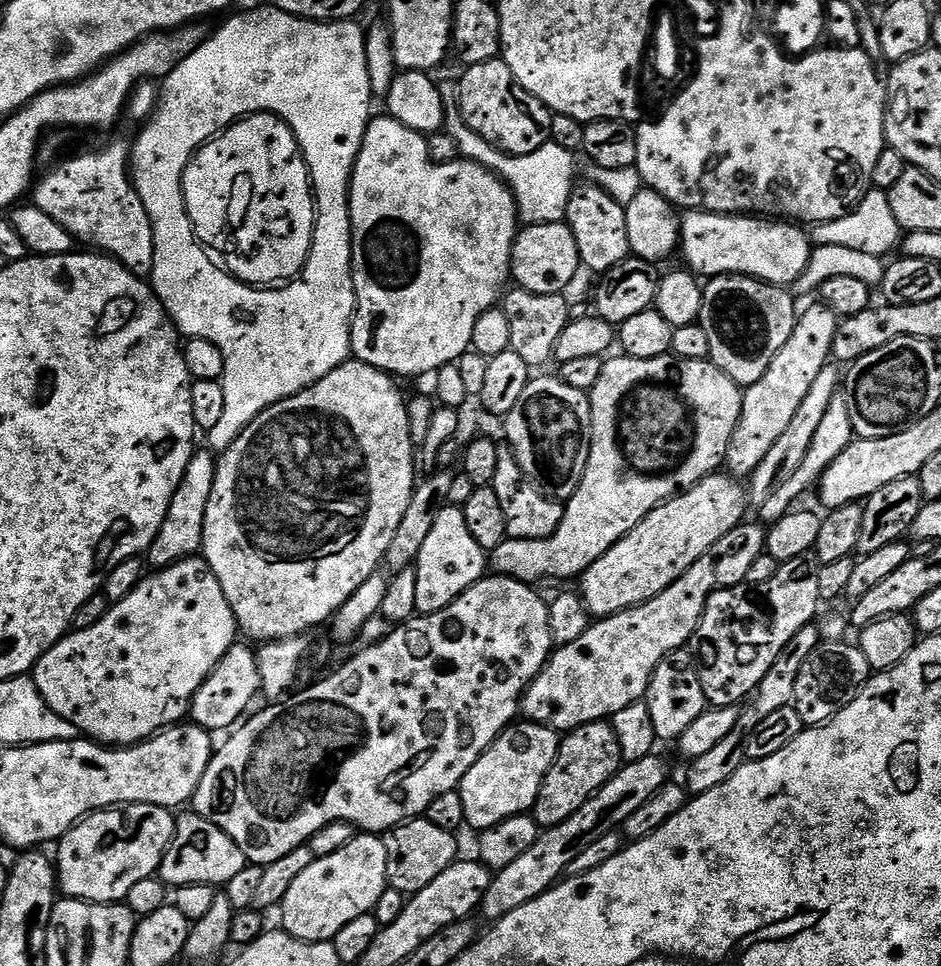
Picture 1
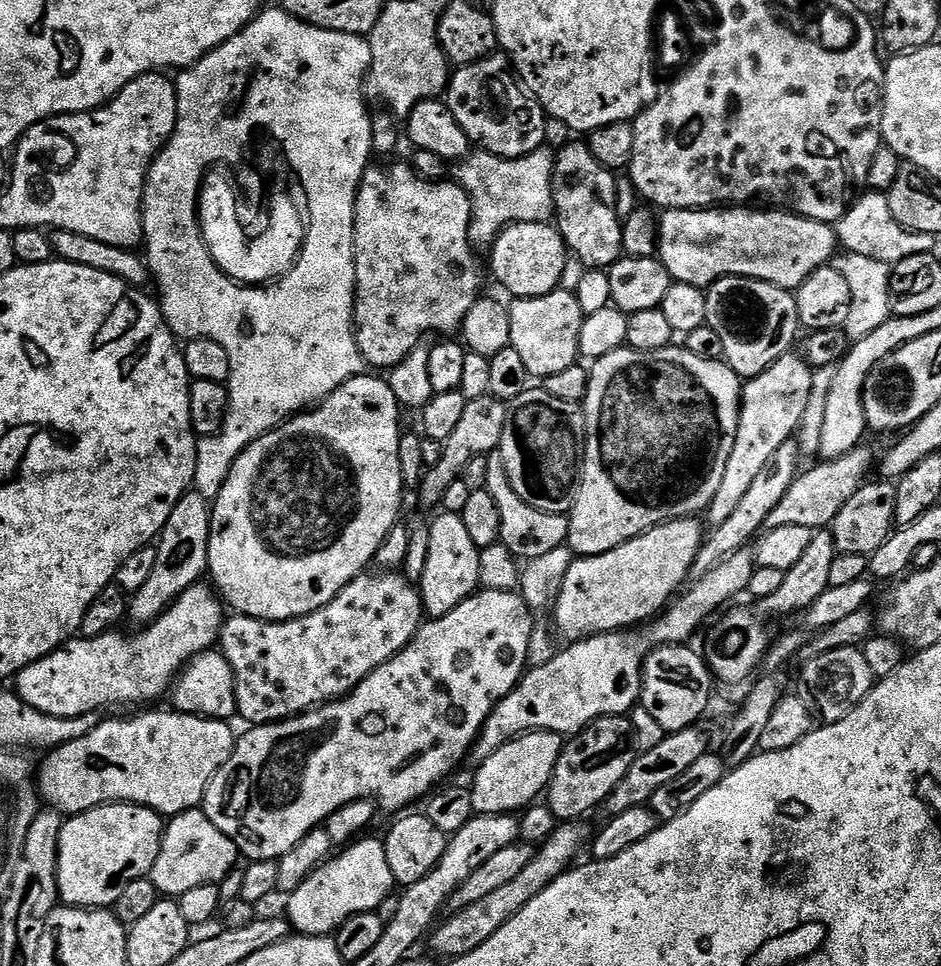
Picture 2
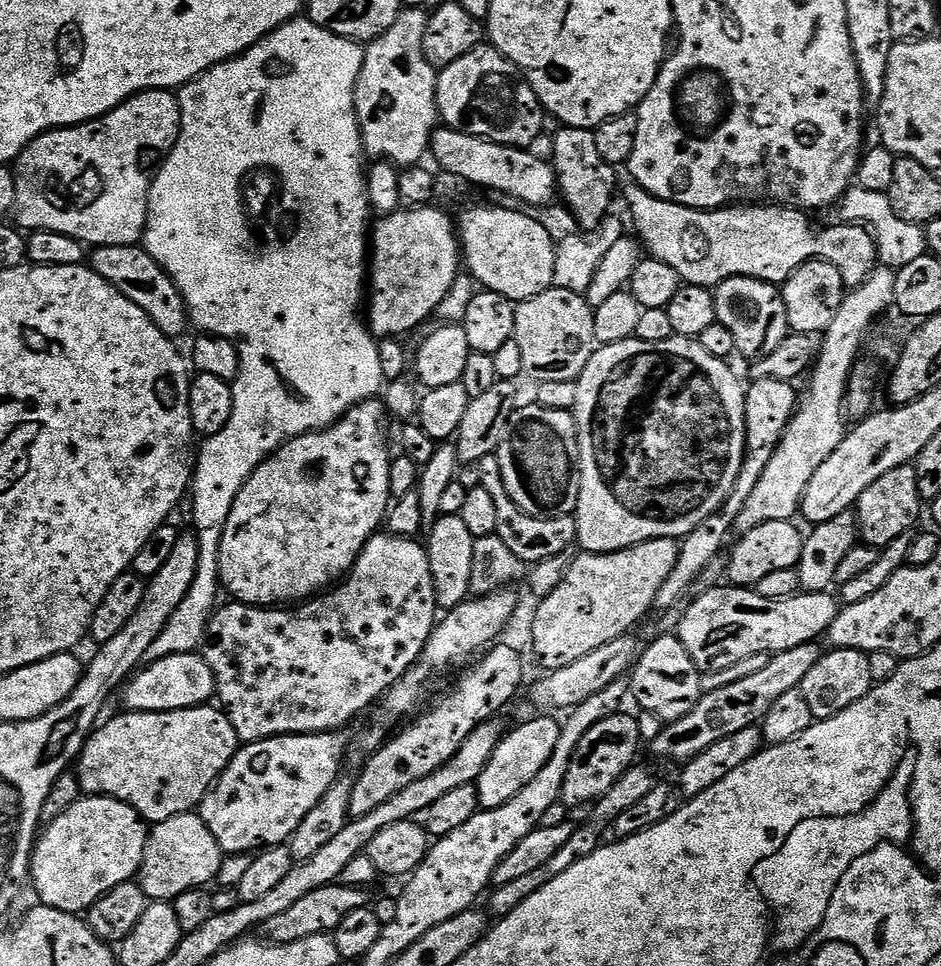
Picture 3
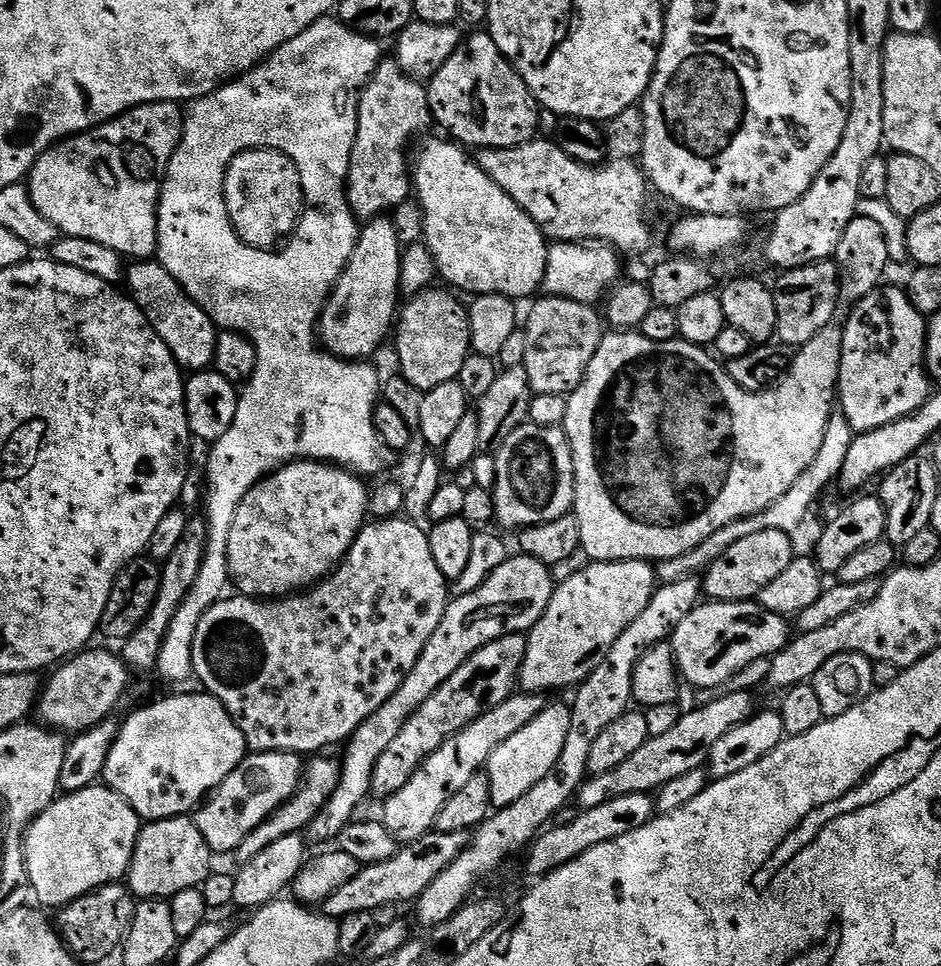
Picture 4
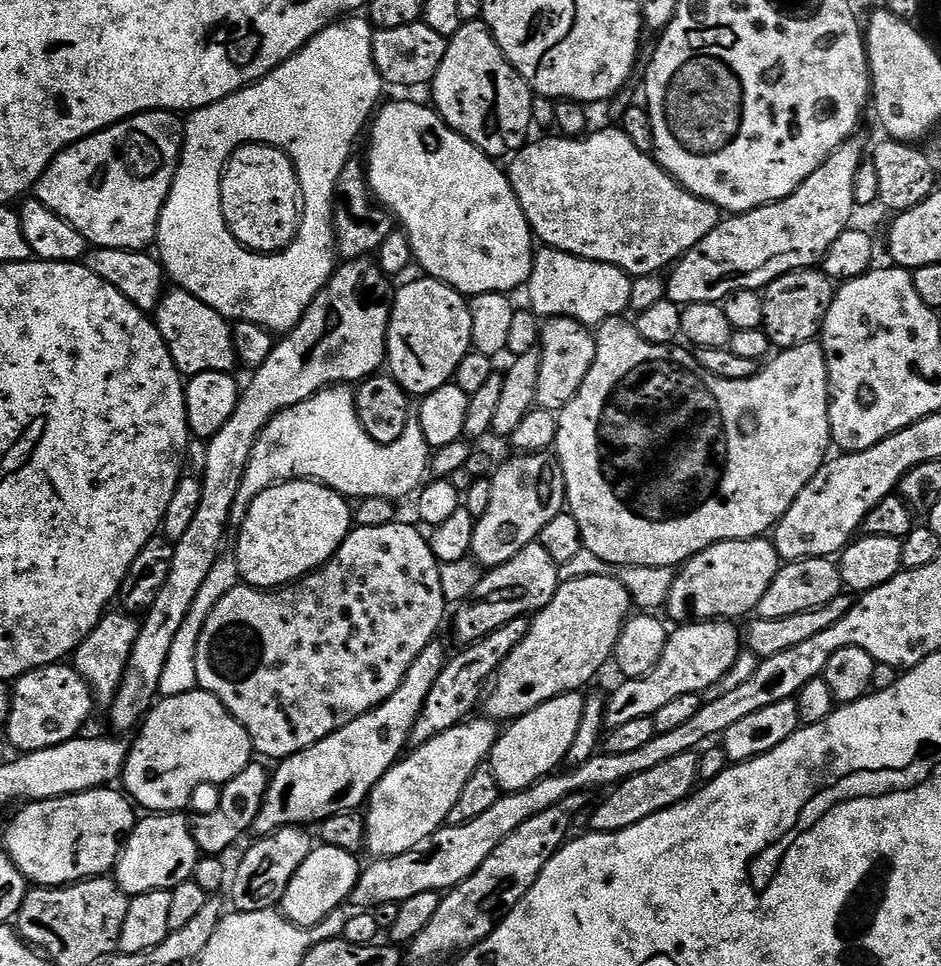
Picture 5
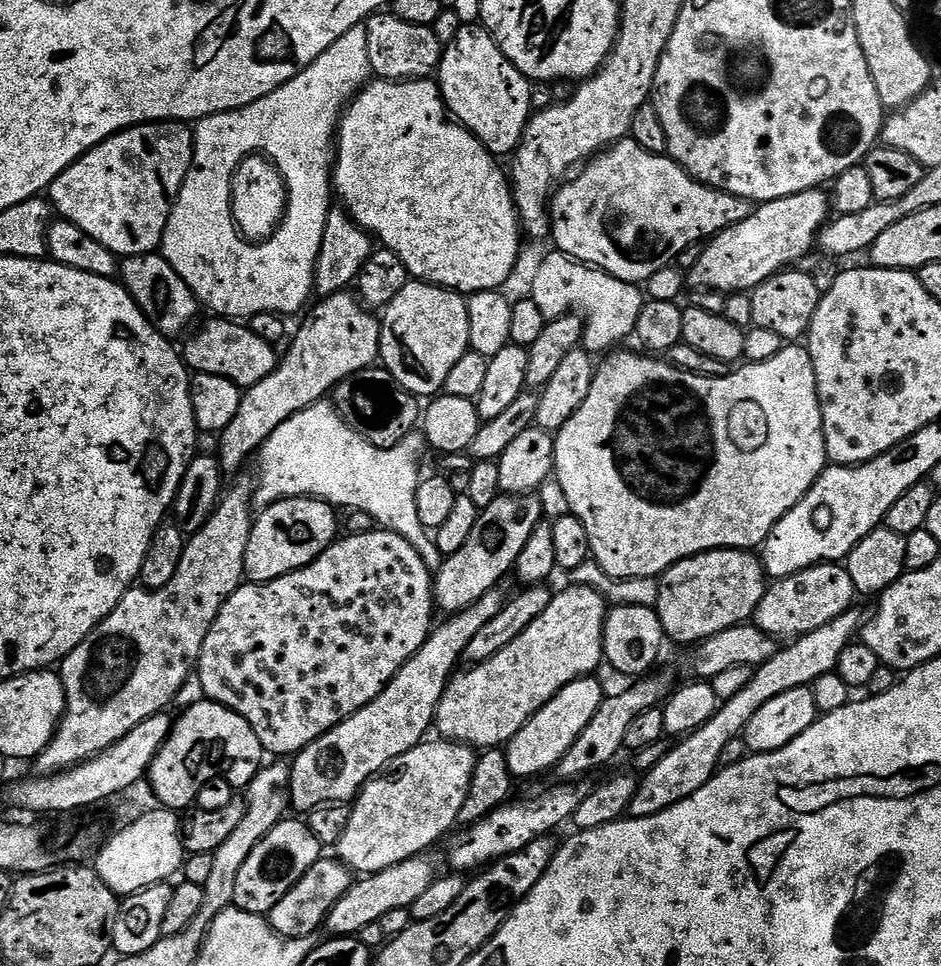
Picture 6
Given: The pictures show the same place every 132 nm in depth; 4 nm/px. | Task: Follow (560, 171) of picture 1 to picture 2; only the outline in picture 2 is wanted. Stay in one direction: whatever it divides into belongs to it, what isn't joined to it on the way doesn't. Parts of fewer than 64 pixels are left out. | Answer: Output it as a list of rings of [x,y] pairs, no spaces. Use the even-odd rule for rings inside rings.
[[[545,146],[534,150],[523,160],[507,160],[483,150],[476,150],[455,165],[455,183],[467,190],[472,203],[472,221],[468,236],[472,238],[473,245],[495,244],[496,237],[509,224],[542,224],[555,217],[552,189],[555,161],[553,149]]]

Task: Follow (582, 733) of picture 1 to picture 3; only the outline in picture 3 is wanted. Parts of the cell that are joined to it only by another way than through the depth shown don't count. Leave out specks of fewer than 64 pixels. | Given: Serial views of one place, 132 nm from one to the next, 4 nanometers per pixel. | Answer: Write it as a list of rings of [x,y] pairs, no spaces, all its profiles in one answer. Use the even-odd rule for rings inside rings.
[[[621,710],[610,718],[602,718],[602,722],[590,726],[582,742],[578,742],[574,756],[566,766],[566,780],[562,782],[560,795],[569,809],[576,810],[583,804],[595,805],[597,800],[604,797],[606,790],[610,790],[610,786],[614,786],[614,782],[618,782],[618,778],[622,778],[622,774],[626,774],[626,770],[637,763],[639,756],[636,755],[642,747],[640,731],[636,716],[627,716],[626,713],[627,711]]]

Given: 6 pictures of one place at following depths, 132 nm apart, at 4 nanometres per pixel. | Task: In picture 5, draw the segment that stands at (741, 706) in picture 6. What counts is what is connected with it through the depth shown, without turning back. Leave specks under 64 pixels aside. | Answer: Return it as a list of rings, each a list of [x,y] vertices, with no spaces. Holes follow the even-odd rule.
[[[695,751],[678,754],[678,758],[669,758],[662,766],[654,766],[654,770],[646,770],[642,774],[634,774],[634,778],[615,785],[614,791],[596,809],[593,807],[593,832],[617,832],[626,830],[626,826],[634,826],[642,822],[642,818],[650,818],[650,814],[658,814],[670,806],[680,804],[691,797],[700,780],[700,756]]]

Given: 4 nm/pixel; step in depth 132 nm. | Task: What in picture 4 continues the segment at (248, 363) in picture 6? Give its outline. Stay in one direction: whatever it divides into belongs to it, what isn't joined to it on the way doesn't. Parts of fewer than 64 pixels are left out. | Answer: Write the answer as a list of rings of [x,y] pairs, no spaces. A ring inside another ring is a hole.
[[[155,259],[137,260],[129,263],[126,268],[127,295],[131,296],[137,306],[144,309],[148,316],[150,326],[166,342],[170,354],[174,354],[176,363],[185,373],[203,372],[212,368],[214,346],[216,345],[217,326],[182,290],[182,286]]]

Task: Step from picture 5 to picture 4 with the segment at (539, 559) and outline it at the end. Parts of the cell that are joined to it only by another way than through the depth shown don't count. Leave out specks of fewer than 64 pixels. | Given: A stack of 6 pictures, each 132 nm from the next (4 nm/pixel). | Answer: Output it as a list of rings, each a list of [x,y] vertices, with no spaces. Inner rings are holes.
[[[523,554],[515,555],[509,555],[505,563],[498,566],[473,593],[457,596],[449,603],[448,609],[442,614],[442,622],[438,622],[438,630],[434,630],[434,634],[430,634],[430,642],[426,642],[422,654],[418,654],[418,662],[414,662],[414,670],[410,670],[410,674],[406,674],[402,686],[398,686],[398,690],[394,690],[394,694],[390,694],[390,698],[386,698],[386,702],[382,702],[382,706],[378,706],[378,710],[374,710],[374,714],[370,714],[370,718],[366,718],[366,722],[362,722],[362,726],[358,726],[355,734],[348,737],[346,747],[343,749],[343,751],[345,750],[344,760],[339,761],[338,786],[334,790],[334,794],[330,794],[326,806],[322,806],[322,810],[318,810],[316,817],[308,823],[306,836],[309,841],[317,840],[318,843],[324,844],[327,840],[335,841],[340,837],[342,830],[357,815],[356,807],[364,799],[369,799],[374,766],[378,762],[382,750],[386,750],[386,746],[390,746],[390,742],[394,742],[398,730],[402,730],[402,726],[408,721],[410,714],[414,714],[414,710],[418,710],[418,706],[422,706],[422,702],[426,702],[426,698],[430,698],[430,694],[434,694],[434,690],[438,690],[438,686],[442,686],[442,682],[446,682],[446,678],[450,678],[450,674],[454,674],[454,670],[458,670],[458,666],[462,666],[462,662],[466,662],[466,658],[470,658],[470,654],[482,650],[482,646],[486,646],[506,634],[527,633],[542,618],[554,591],[549,565]]]

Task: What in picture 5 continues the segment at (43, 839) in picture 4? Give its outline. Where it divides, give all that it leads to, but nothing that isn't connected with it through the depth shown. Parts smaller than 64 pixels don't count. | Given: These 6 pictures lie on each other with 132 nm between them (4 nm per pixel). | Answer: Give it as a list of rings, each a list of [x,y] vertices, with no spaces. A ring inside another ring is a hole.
[[[105,786],[74,793],[72,796],[24,804],[20,808],[24,809],[9,822],[8,829],[5,830],[2,848],[24,875],[25,881],[41,888],[63,888],[66,884],[79,884],[81,880],[107,877],[111,873],[120,858],[125,840],[138,823],[133,801],[123,791],[115,792],[116,790],[115,787]]]

